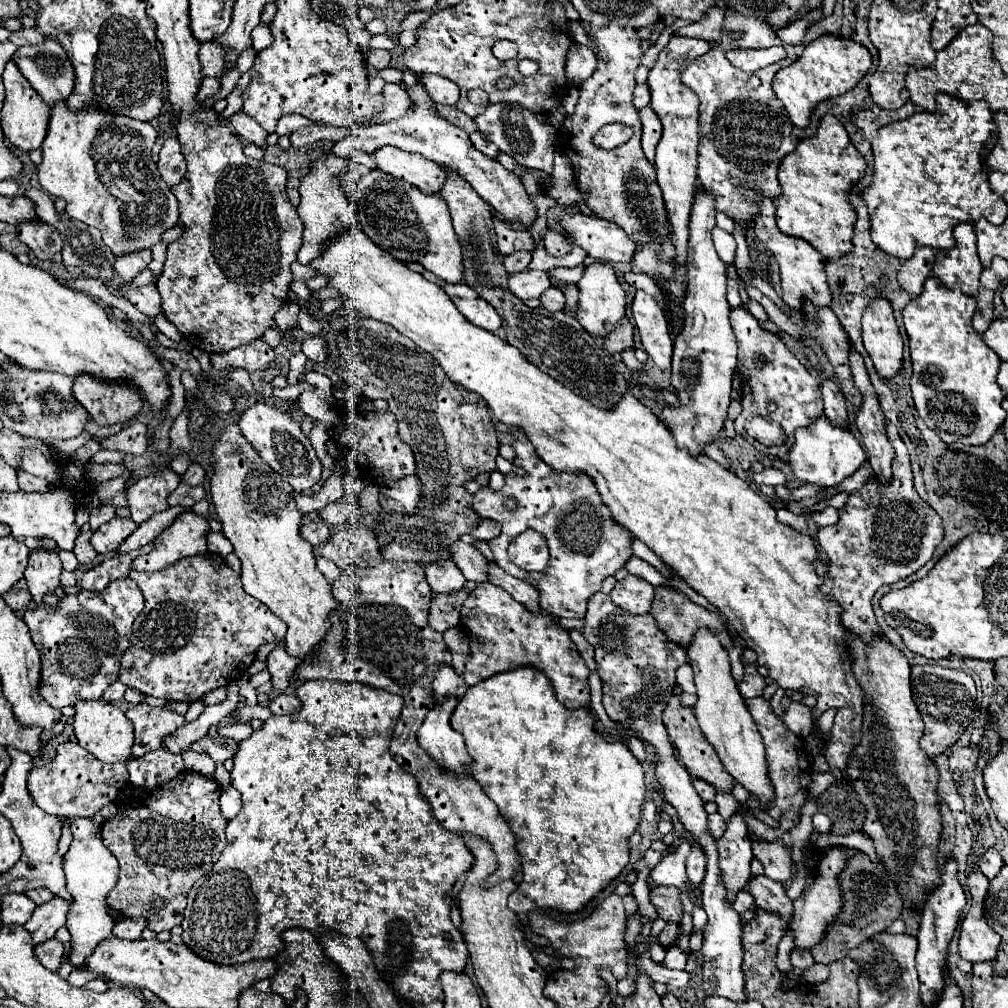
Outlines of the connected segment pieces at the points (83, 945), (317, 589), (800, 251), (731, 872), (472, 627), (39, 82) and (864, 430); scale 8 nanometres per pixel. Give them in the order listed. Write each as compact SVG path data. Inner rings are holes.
M74 818L72 836L74 836L74 840L72 840L68 852L64 854L64 872L66 872L68 892L74 896L74 902L66 916L66 928L72 936L70 938L70 946L72 946L70 964L74 968L80 968L80 966L86 966L86 958L94 952L94 948L102 940L112 936L114 920L108 914L106 896L112 890L112 884L116 884L118 864L116 864L116 858L108 852L108 848L104 848L104 844L100 840L100 824L96 824L92 820Z
M230 426L220 440L214 444L214 474L210 478L210 494L216 506L216 512L224 524L224 536L234 544L234 554L242 562L242 584L244 590L258 598L262 604L268 606L270 612L274 612L278 618L282 618L288 624L288 634L286 634L286 652L296 658L306 658L312 656L318 648L318 644L324 640L324 636L330 630L330 614L332 610L338 608L336 598L332 596L332 586L324 578L324 574L316 568L316 558L312 554L312 546L300 538L298 528L302 514L296 508L294 502L294 490L292 486L264 460L260 460L258 452L240 436L238 426Z
M760 200L760 216L756 216L754 224L756 238L764 244L764 248L776 256L780 264L780 286L782 286L782 300L792 306L796 312L800 312L804 302L812 302L814 306L830 306L832 304L832 292L826 282L824 274L824 260L822 256L806 244L806 240L784 236L776 226L776 208L772 200Z
M732 816L724 836L716 840L716 848L720 878L728 896L726 900L732 904L736 894L750 880L750 860L754 858L752 842L748 840L748 826L742 816Z
M482 582L474 592L470 592L460 614L460 624L470 640L470 654L466 658L464 672L468 686L476 686L488 676L500 672L508 672L520 666L534 666L550 680L556 698L566 708L590 710L590 670L570 640L568 630L552 624L548 616L532 616L532 612L528 612L522 604L516 604L516 600L506 590L500 590L500 586L490 582Z
M46 38L44 44L22 46L14 54L12 62L46 104L52 106L72 94L72 64L56 40Z
M850 352L850 368L852 368L852 376L854 376L854 382L856 382L856 388L862 392L862 408L858 412L858 418L856 418L856 424L858 424L858 430L862 434L862 444L868 452L868 462L874 470L874 476L880 484L888 484L892 480L892 460L894 460L894 448L886 436L886 418L884 418L884 412L878 404L878 398L876 398L876 392L874 392L874 386L870 384L870 378L868 378L868 372L864 368L864 360L862 356L858 356L858 352Z

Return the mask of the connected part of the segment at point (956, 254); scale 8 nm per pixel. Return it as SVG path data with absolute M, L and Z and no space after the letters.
M964 222L954 228L956 246L948 252L942 252L942 256L934 264L934 276L938 276L944 286L950 290L962 290L968 296L974 296L978 292L980 272L982 264L978 260L976 252L976 234L974 224Z

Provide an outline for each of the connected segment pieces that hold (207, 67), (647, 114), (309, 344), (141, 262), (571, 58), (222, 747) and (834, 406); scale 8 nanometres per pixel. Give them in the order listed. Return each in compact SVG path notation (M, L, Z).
M216 42L202 44L198 50L198 60L200 60L200 74L202 76L220 76L224 72L224 48L220 48Z
M646 106L640 110L640 118L642 118L642 128L644 128L644 134L642 134L642 150L644 150L644 156L648 158L650 164L654 164L654 148L662 136L662 124L660 124L660 118L656 116L656 112Z
M312 336L308 340L302 342L302 352L308 356L308 360L314 360L314 362L324 362L328 358L328 352L326 352L326 342L318 336Z
M136 250L136 252L130 252L130 254L122 254L122 256L116 256L116 264L114 264L114 270L116 274L124 280L124 282L130 282L138 272L142 272L148 264L150 264L150 250Z
M576 44L568 50L568 60L566 60L566 78L570 84L578 86L584 82L592 72L596 70L596 56L588 46Z
M204 736L200 742L192 746L196 752L206 752L214 762L224 762L228 758L234 758L238 750L238 742L234 738L222 738L222 736Z
M822 380L822 398L824 398L824 416L834 426L848 426L848 410L846 400L840 392L840 388L832 380Z

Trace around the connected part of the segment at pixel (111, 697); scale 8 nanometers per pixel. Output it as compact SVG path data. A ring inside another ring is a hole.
M114 682L114 684L110 684L110 686L104 690L102 700L104 700L104 702L110 702L110 704L116 704L116 702L122 700L124 692L126 692L126 686L124 686L122 682Z

